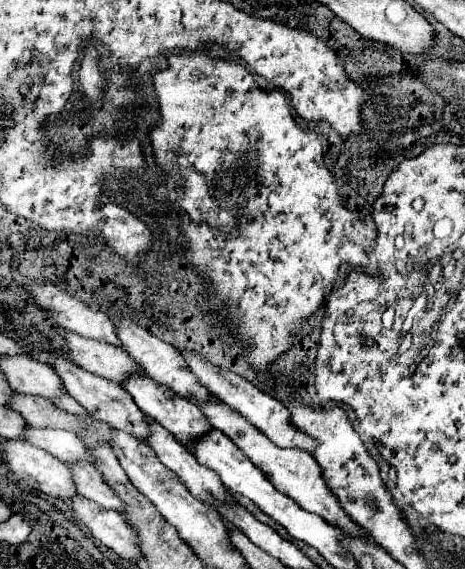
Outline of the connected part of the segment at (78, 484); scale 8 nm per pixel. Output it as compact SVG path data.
M79 461L79 465L67 465L71 469L71 475L75 477L75 489L79 489L79 495L85 499L91 499L99 503L105 509L121 509L123 503L115 497L113 489L103 481L99 471L87 463Z

